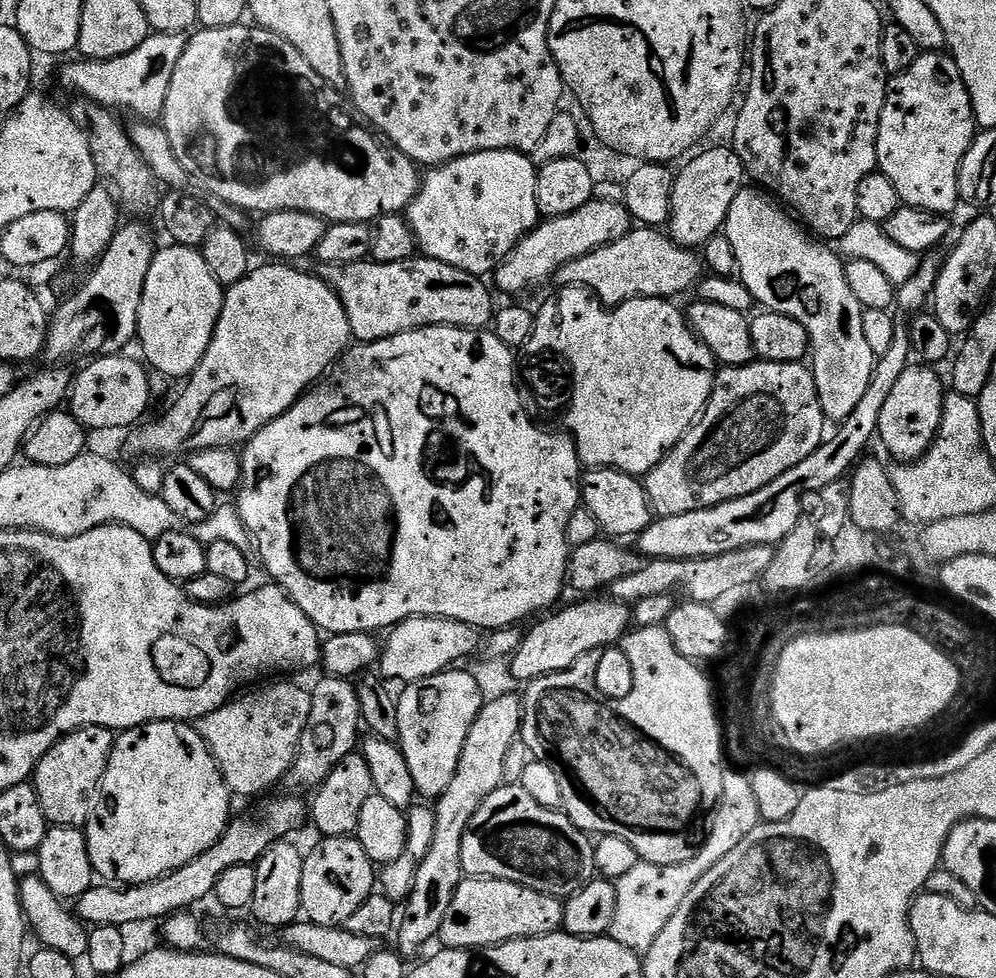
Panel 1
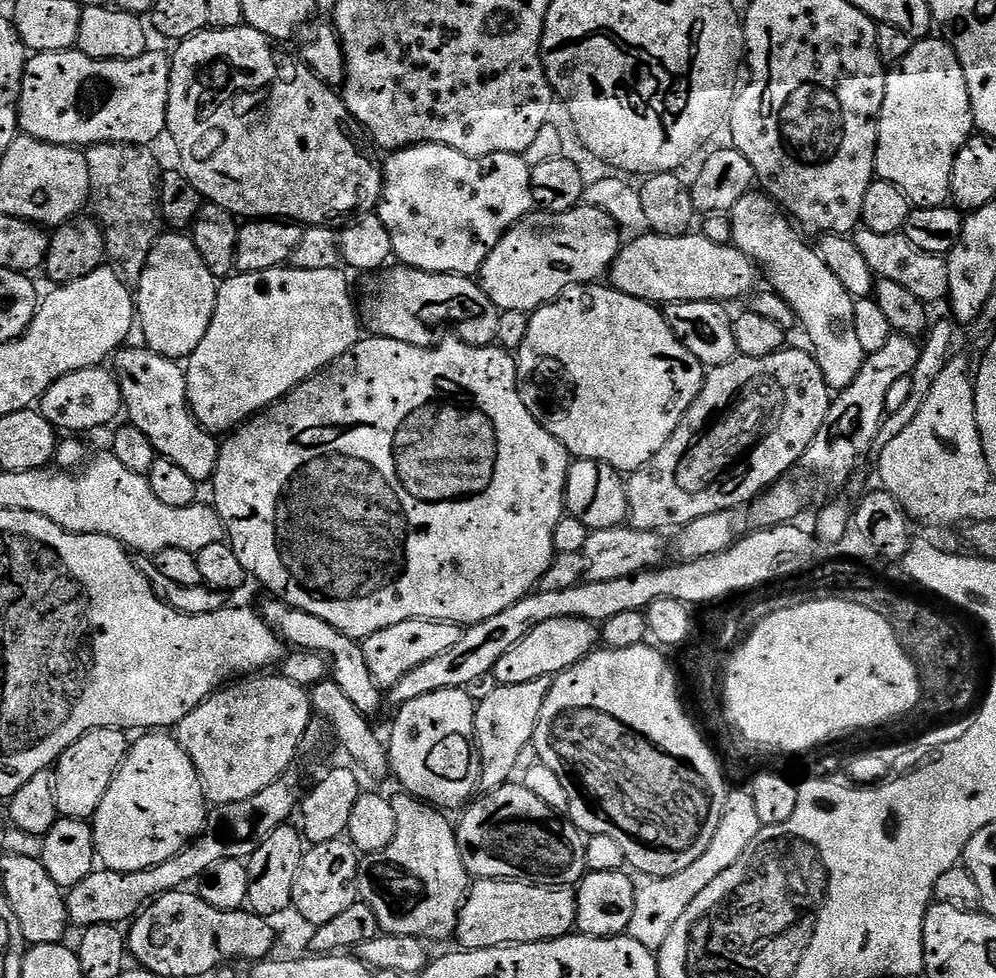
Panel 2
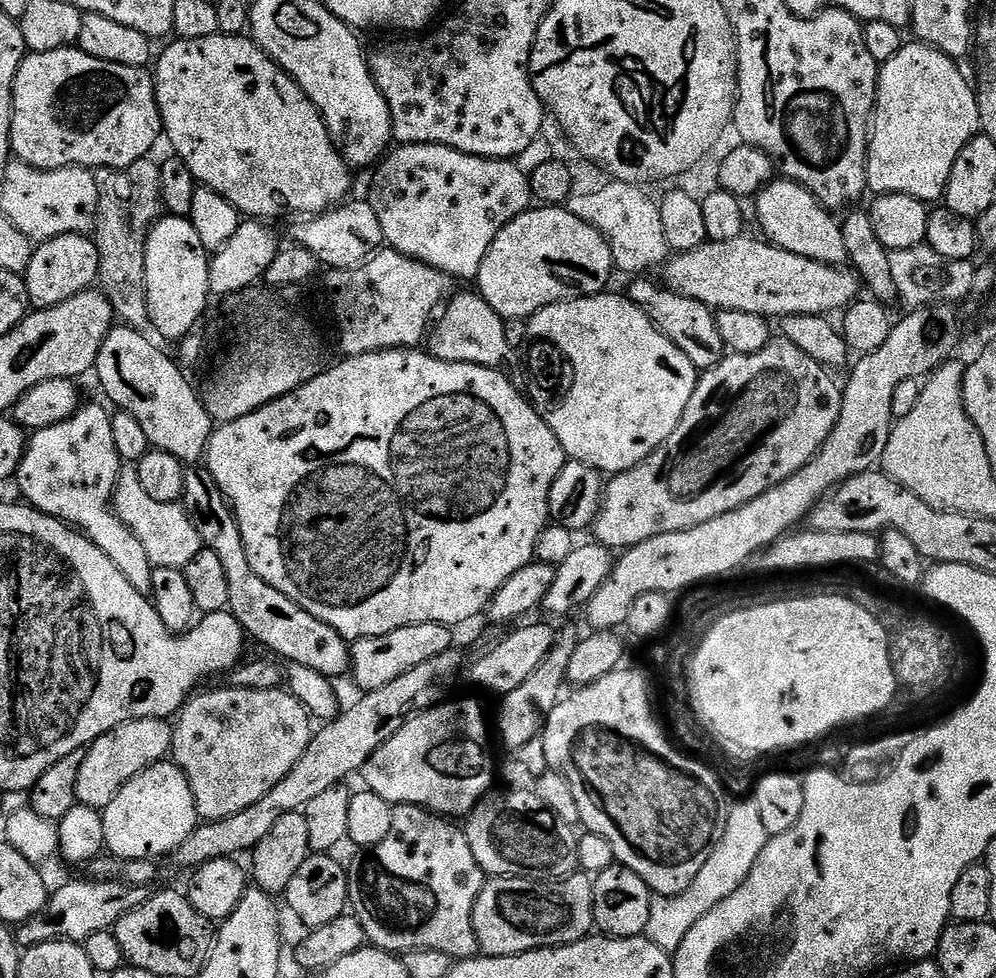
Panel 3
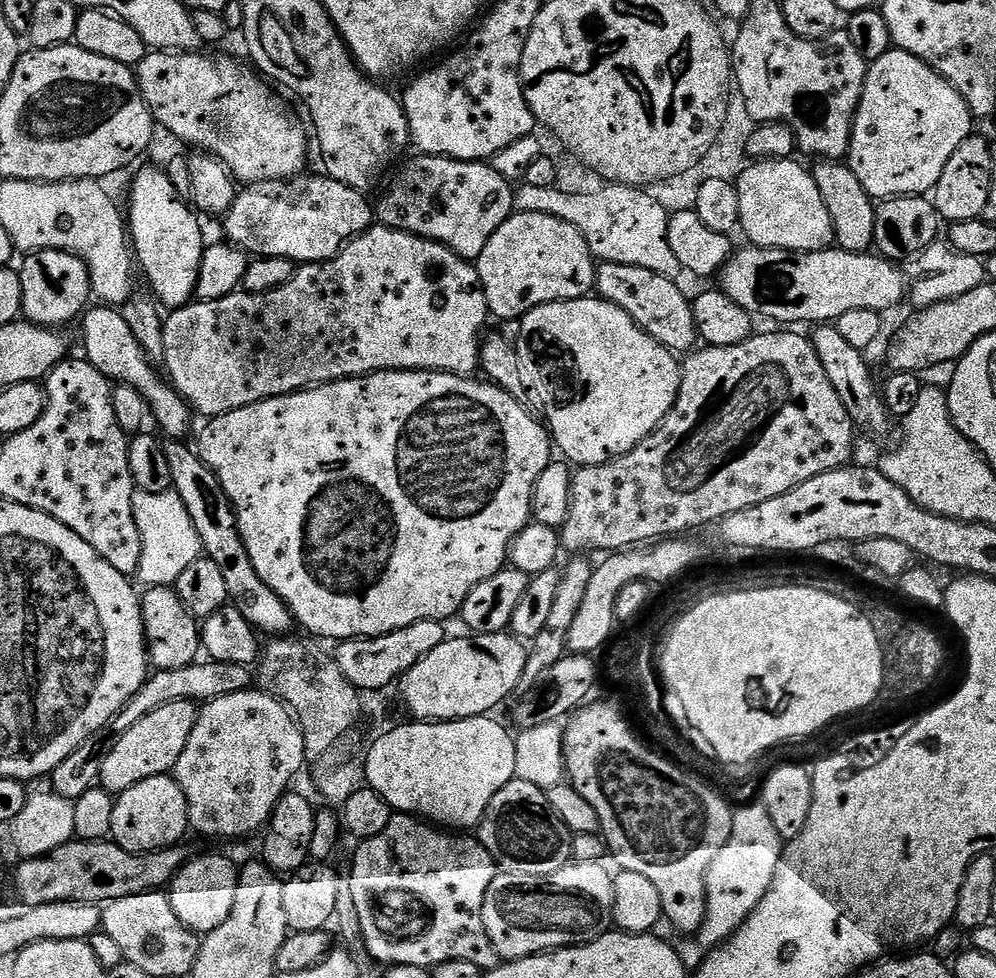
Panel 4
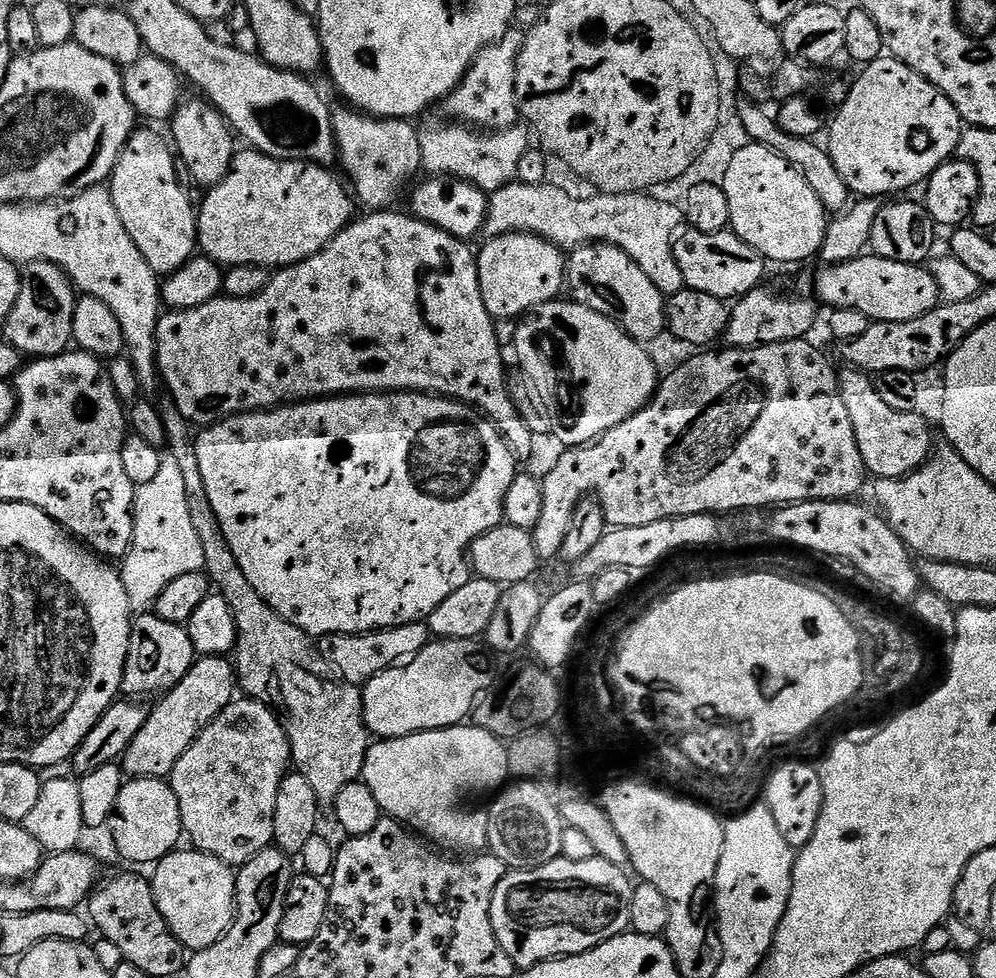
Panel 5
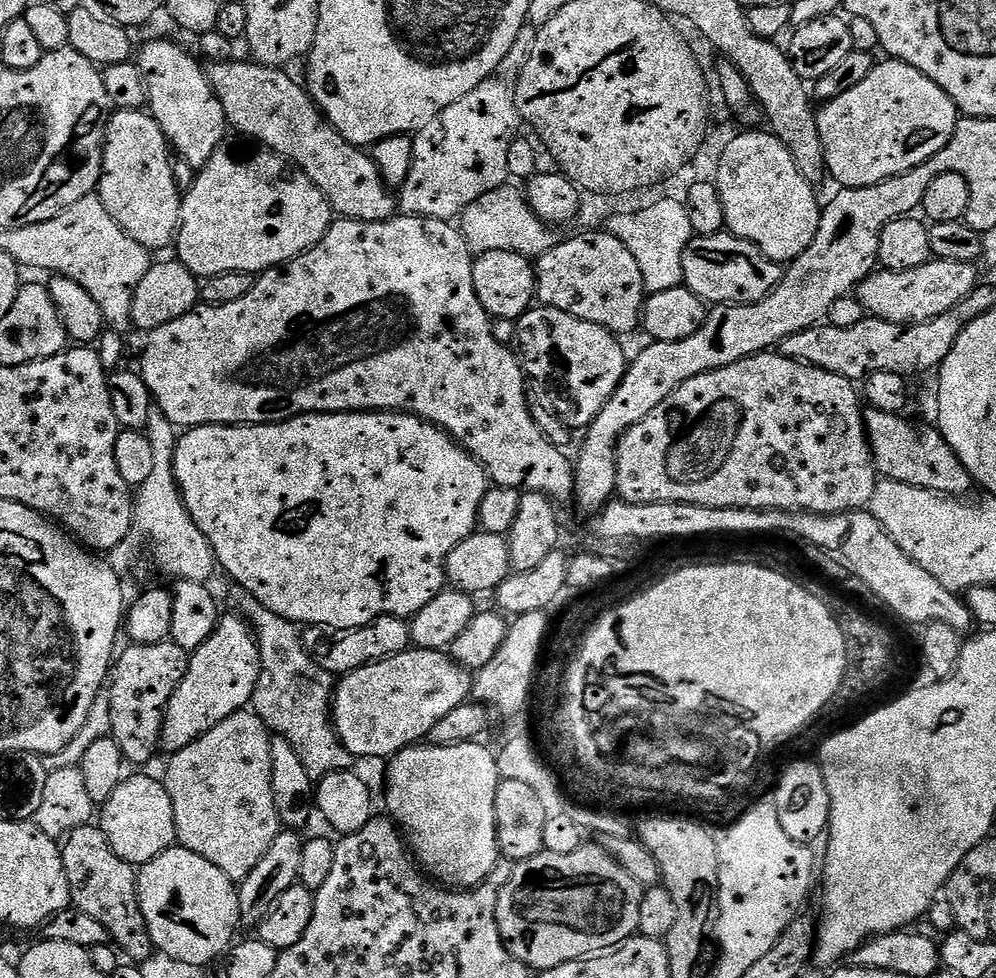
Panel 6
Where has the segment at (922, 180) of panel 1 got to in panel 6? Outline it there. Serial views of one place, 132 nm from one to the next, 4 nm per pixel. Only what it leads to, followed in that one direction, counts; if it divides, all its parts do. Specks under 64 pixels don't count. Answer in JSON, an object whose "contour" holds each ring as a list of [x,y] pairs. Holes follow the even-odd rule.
{"contour":[[[891,58],[885,61],[885,64],[878,64],[874,71],[865,75],[864,79],[845,87],[841,96],[833,95],[819,109],[816,121],[822,134],[822,146],[826,150],[827,175],[833,176],[841,189],[869,188],[922,166],[947,146],[956,129],[956,103],[948,97],[946,90],[942,90],[942,86],[930,82],[930,78],[914,70],[914,66]]]}

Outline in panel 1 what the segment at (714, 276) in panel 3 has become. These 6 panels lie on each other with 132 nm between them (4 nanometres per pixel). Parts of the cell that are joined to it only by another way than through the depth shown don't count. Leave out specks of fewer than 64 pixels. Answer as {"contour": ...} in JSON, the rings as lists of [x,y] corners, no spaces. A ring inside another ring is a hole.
{"contour":[[[647,226],[633,227],[626,238],[618,238],[618,242],[610,242],[574,262],[566,262],[556,272],[555,283],[560,286],[575,286],[577,288],[589,288],[605,306],[625,304],[627,300],[638,300],[641,298],[654,298],[662,300],[665,298],[677,298],[687,288],[695,289],[702,279],[702,260],[691,248],[684,248],[672,239],[671,235],[663,231]]]}

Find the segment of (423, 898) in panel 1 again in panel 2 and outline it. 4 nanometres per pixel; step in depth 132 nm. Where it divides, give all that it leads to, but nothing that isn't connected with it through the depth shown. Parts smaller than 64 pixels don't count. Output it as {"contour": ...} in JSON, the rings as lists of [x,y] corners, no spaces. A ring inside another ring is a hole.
{"contour":[[[549,677],[534,678],[534,682],[522,682],[521,684],[502,684],[493,687],[493,692],[476,705],[476,738],[475,747],[480,757],[480,783],[481,793],[492,791],[493,788],[501,788],[503,784],[511,781],[511,771],[514,762],[522,757],[522,750],[527,743],[532,742],[534,730],[538,726],[538,714],[542,714],[542,702],[546,702],[546,694],[550,690],[552,680]]]}

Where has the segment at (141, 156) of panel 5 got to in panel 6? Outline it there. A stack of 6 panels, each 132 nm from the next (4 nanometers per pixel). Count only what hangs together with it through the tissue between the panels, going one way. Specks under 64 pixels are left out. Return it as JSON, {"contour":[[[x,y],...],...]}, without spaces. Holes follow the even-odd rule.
{"contour":[[[116,110],[104,133],[104,161],[98,185],[102,206],[110,210],[110,218],[143,248],[173,247],[180,231],[182,190],[174,182],[173,153],[158,122],[144,110]]]}

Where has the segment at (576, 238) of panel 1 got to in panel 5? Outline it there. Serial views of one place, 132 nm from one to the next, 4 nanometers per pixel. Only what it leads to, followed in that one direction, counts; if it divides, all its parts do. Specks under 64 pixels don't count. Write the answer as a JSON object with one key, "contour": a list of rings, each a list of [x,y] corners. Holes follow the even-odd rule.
{"contour":[[[511,232],[483,242],[484,249],[479,249],[476,258],[478,282],[482,302],[496,320],[516,320],[561,295],[566,284],[566,256],[555,244],[529,232]]]}

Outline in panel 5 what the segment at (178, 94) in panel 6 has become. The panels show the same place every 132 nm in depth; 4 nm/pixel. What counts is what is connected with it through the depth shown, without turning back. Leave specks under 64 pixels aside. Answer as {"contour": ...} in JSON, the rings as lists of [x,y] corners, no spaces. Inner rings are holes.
{"contour":[[[185,99],[172,113],[170,140],[174,145],[174,152],[179,163],[186,166],[191,183],[201,184],[201,189],[207,190],[218,182],[222,182],[222,178],[226,178],[232,160],[238,151],[238,144],[228,121],[224,119],[224,115],[213,104],[208,103],[207,99],[199,99]]]}

